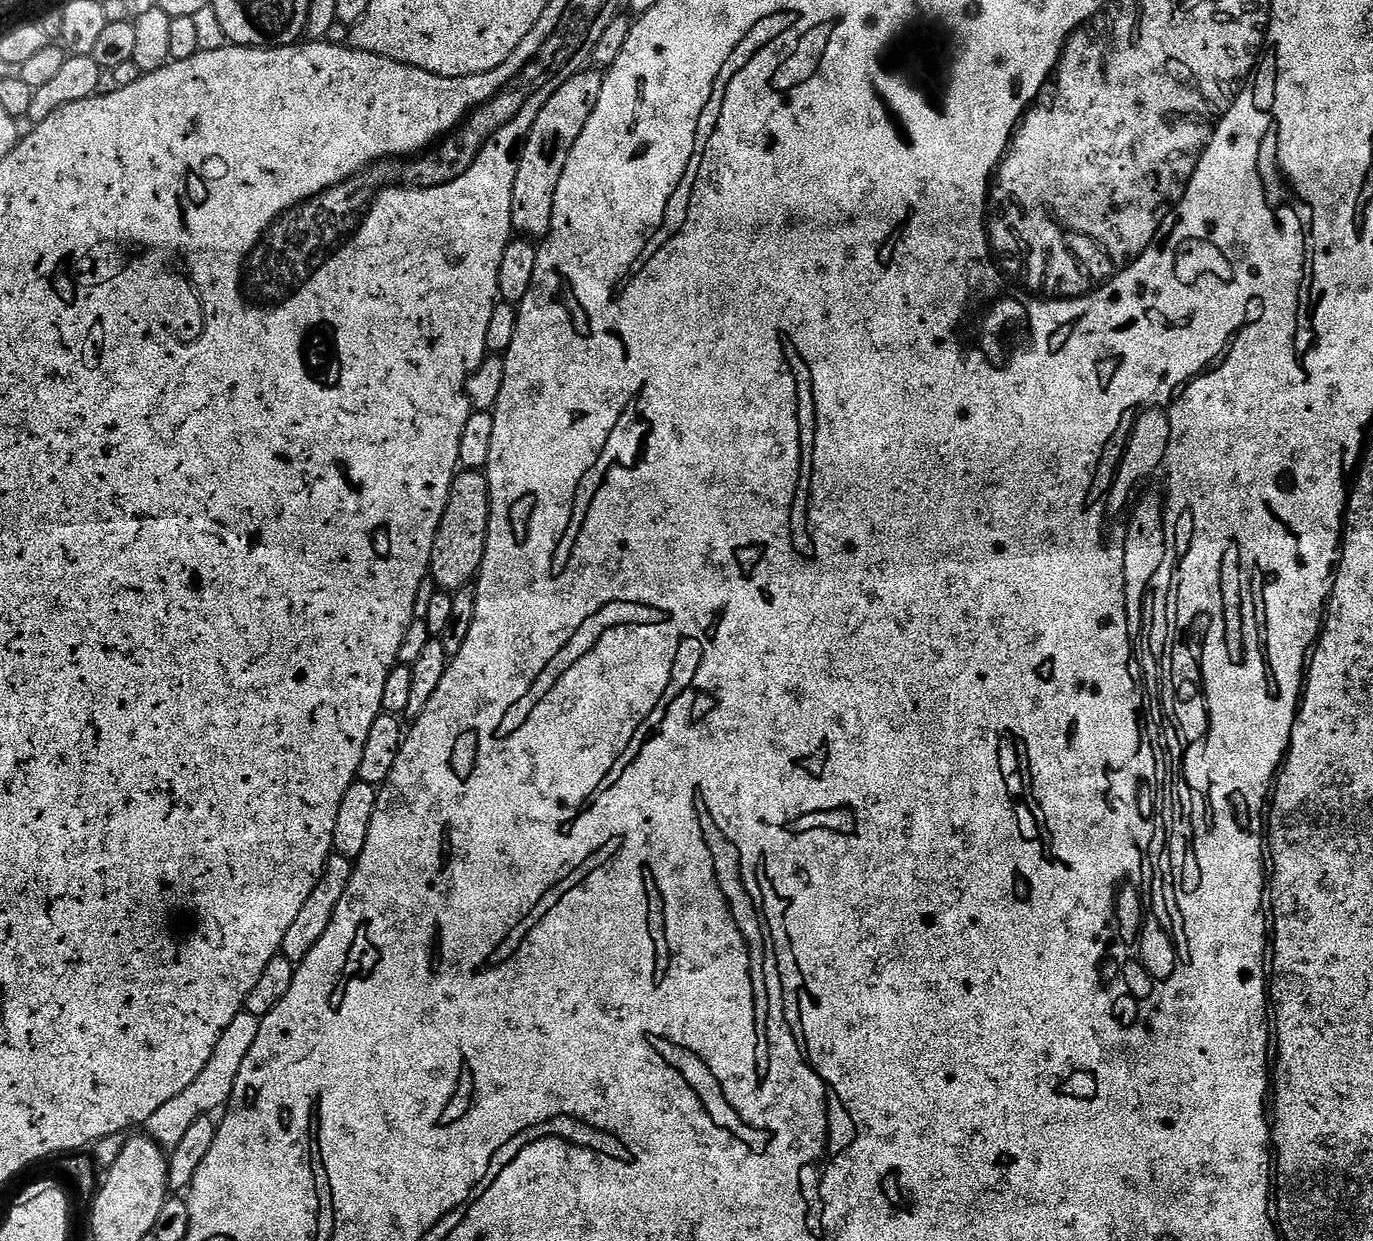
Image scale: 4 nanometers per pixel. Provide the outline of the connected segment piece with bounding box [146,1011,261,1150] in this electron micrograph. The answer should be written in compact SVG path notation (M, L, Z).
M239 1012L222 1030L222 1038L218 1038L218 1046L214 1046L214 1054L210 1062L206 1062L206 1070L178 1094L178 1098L170 1098L162 1110L154 1110L154 1114L147 1122L146 1132L151 1136L161 1148L170 1150L182 1142L186 1135L186 1130L192 1123L198 1122L198 1118L209 1114L216 1114L227 1105L229 1098L234 1090L234 1082L238 1082L238 1070L242 1070L242 1062L246 1062L246 1054L250 1054L250 1046L254 1046L254 1038L258 1038L261 1017L250 1014L249 1012Z

